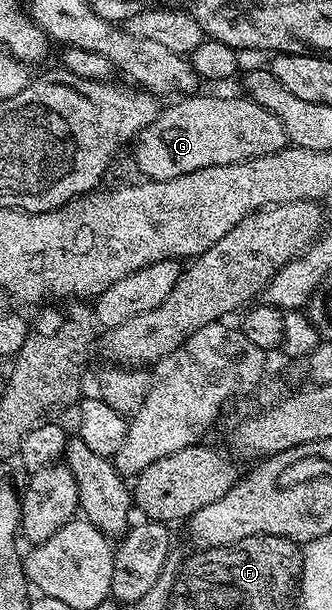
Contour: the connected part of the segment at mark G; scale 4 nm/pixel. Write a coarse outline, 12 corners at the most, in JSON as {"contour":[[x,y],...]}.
{"contour":[[244,95],[162,107],[132,141],[150,180],[286,147],[283,122]]}

